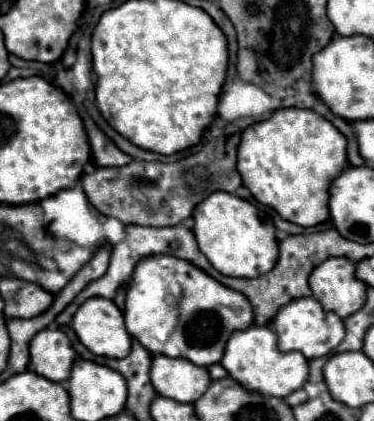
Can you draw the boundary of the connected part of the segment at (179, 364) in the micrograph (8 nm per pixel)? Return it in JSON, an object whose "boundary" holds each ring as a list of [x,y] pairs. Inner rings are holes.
{"boundary":[[[156,355],[152,359],[150,381],[158,395],[170,397],[178,403],[194,403],[206,393],[212,379],[206,367],[198,367],[186,359]]]}

